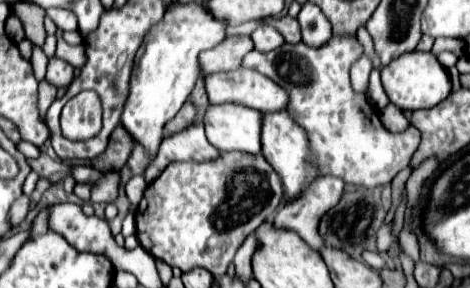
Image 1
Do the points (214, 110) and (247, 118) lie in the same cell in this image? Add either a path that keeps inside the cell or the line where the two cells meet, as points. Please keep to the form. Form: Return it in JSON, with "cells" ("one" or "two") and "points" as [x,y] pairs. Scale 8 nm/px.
{"cells":"one","points":[[231,120]]}

